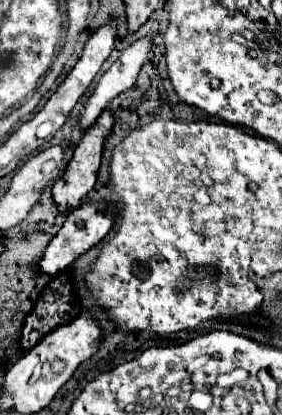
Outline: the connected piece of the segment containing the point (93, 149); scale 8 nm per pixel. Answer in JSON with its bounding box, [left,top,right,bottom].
[51,110,113,212]

